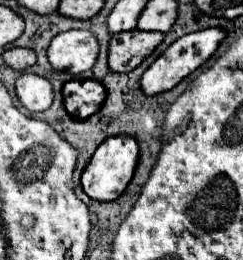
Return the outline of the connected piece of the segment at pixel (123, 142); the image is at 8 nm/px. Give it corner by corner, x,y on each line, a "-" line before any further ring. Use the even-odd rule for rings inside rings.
116,135
114,139
106,139
106,143
102,143
102,147
96,149
94,159
90,159
90,163
86,165
86,169
82,173
84,193
96,201
118,199
134,175
134,169
138,163
138,153
140,153
138,143
134,143
134,139
130,139
130,137

